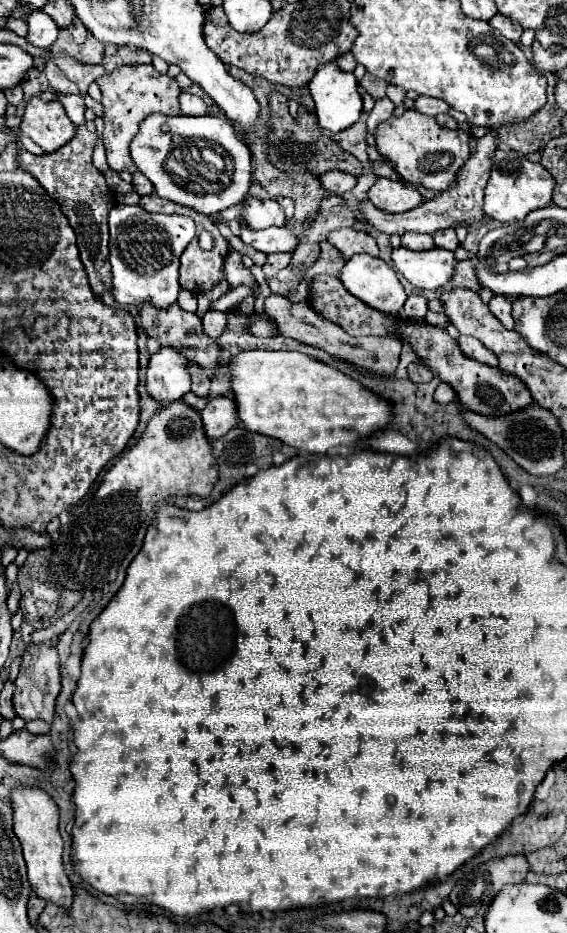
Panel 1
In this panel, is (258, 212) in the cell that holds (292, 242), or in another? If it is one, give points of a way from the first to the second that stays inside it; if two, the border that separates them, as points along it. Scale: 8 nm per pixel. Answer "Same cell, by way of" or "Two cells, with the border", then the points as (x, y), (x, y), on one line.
Two cells, with the border (242, 224), (244, 226), (247, 226), (248, 228), (251, 228), (253, 231), (265, 230), (269, 229), (269, 227), (282, 227), (286, 225)

